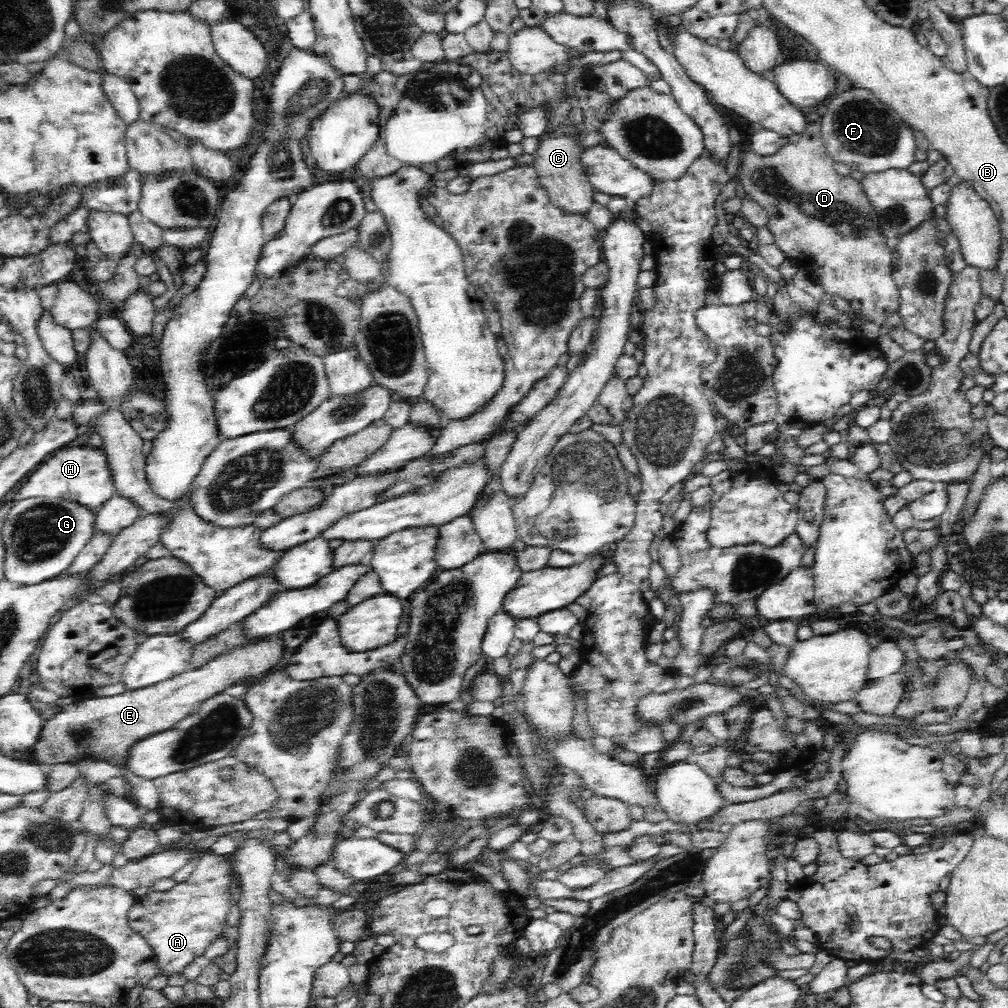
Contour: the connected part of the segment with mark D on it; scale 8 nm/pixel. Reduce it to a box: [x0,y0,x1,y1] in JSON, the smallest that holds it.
[736,121,900,325]

